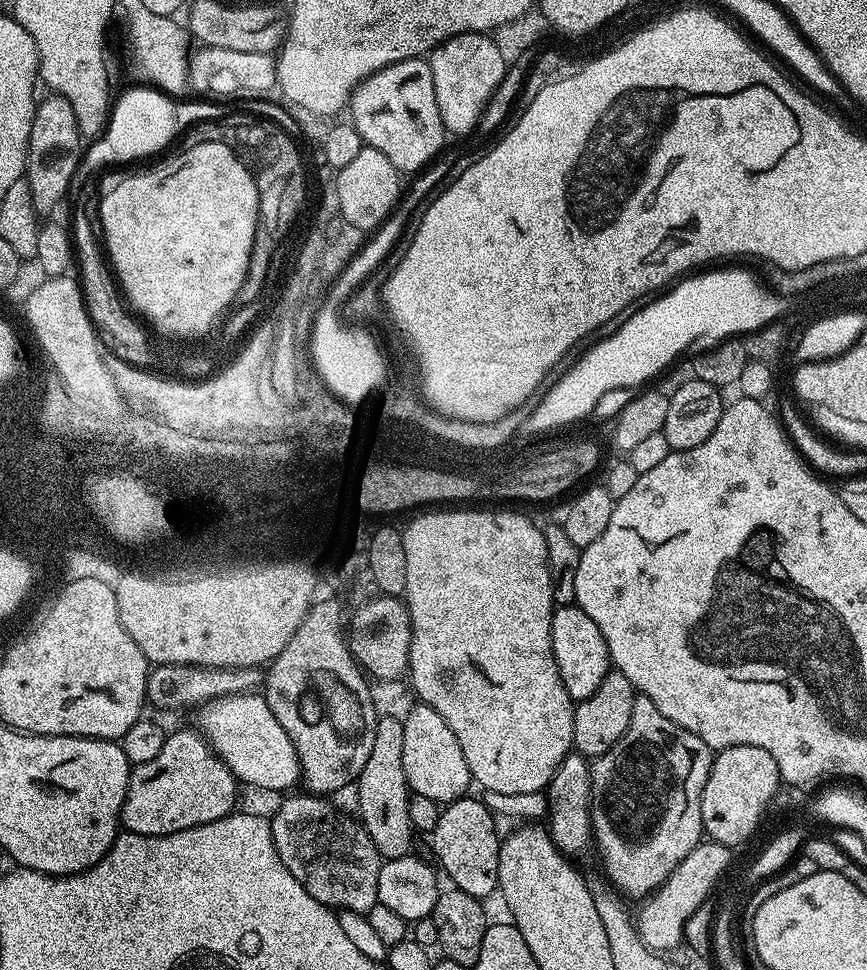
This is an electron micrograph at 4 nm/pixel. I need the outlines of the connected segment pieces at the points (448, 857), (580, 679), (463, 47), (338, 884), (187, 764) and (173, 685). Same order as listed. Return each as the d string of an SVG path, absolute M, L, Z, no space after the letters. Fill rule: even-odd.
M465 794L453 804L441 807L438 826L434 826L430 840L432 852L436 855L435 863L443 875L445 872L452 879L451 887L477 898L485 898L498 888L498 858L502 836L496 833L497 817L486 807L483 799L471 800L470 797Z
M575 604L557 607L552 614L552 649L554 662L558 666L558 674L562 678L562 686L566 686L566 694L574 702L590 698L598 686L602 686L602 678L612 668L612 659L608 656L606 638L602 638L602 630L582 609Z
M467 32L458 34L446 42L442 42L427 57L430 74L434 78L434 102L438 104L438 114L444 123L445 133L456 136L468 136L477 131L477 124L488 100L495 94L496 88L502 82L506 65L498 50L495 39L483 32Z
M288 794L283 797L281 808L270 819L272 837L274 838L274 850L278 850L278 858L282 858L282 866L286 866L286 870L290 870L290 874L294 874L294 878L298 878L298 882L302 882L302 890L306 890L306 894L310 894L310 898L314 898L319 904L324 904L327 908L339 910L340 912L368 913L378 903L378 870L382 863L382 857L378 854L374 842L370 842L370 834L366 834L366 830L359 819L352 817L351 820L350 817L336 812L335 806L330 802L332 801L331 799L325 798L323 795L292 795L296 794Z
M188 728L181 732L169 731L162 742L162 750L150 762L142 762L129 771L120 823L125 832L165 836L232 815L237 797L236 777L216 757L199 731L192 729L191 732Z
M157 664L148 673L146 700L156 708L176 712L179 708L199 709L200 705L224 696L244 696L256 692L265 683L265 673L260 668L199 668L177 664Z

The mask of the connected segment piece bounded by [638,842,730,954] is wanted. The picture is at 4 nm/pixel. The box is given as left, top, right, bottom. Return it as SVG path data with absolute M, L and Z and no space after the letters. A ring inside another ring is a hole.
M715 842L700 843L694 850L690 850L690 854L686 854L686 858L682 858L680 865L673 870L670 878L663 886L657 888L651 896L641 903L644 905L640 908L638 927L646 947L651 948L657 954L668 954L671 948L681 947L684 939L684 927L690 918L690 914L694 914L694 910L698 910L698 906L702 906L709 899L708 895L711 894L712 887L716 884L716 879L728 868L728 856L730 856L730 849L724 844Z

